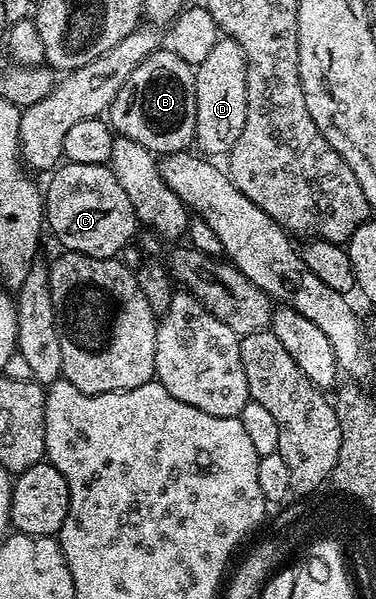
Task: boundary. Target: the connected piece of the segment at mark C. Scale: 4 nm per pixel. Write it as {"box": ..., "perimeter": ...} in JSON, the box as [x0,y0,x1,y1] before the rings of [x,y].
{"box":[45,163,137,258],"perimeter":[[[63,163],[60,164],[50,176],[51,175],[51,182],[48,183],[47,189],[45,185],[45,225],[49,230],[50,236],[52,233],[52,235],[63,244],[62,248],[64,250],[73,253],[84,253],[90,257],[118,258],[120,256],[119,252],[121,252],[130,241],[132,244],[133,238],[136,236],[137,228],[135,229],[135,225],[137,226],[137,218],[135,209],[129,203],[129,195],[125,195],[124,189],[121,188],[121,183],[117,183],[114,171],[107,165],[94,165],[93,163]]]}

